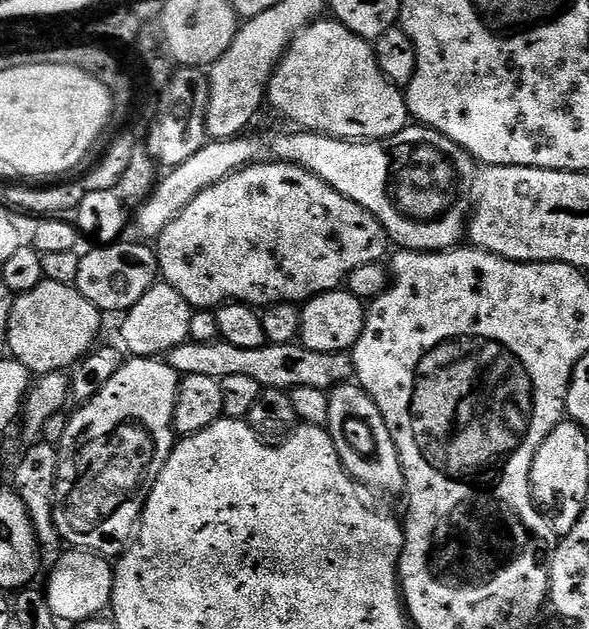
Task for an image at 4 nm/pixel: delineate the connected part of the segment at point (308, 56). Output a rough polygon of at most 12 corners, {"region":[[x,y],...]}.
{"region":[[336,19],[293,39],[271,105],[294,126],[386,141],[406,94]]}

